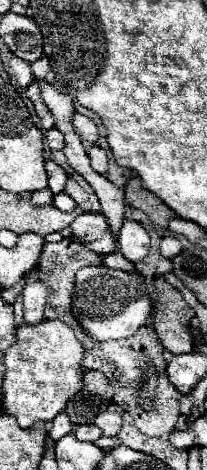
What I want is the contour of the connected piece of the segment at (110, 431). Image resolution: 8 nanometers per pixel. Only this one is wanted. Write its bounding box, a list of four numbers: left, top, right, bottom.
[94,411,122,437]

